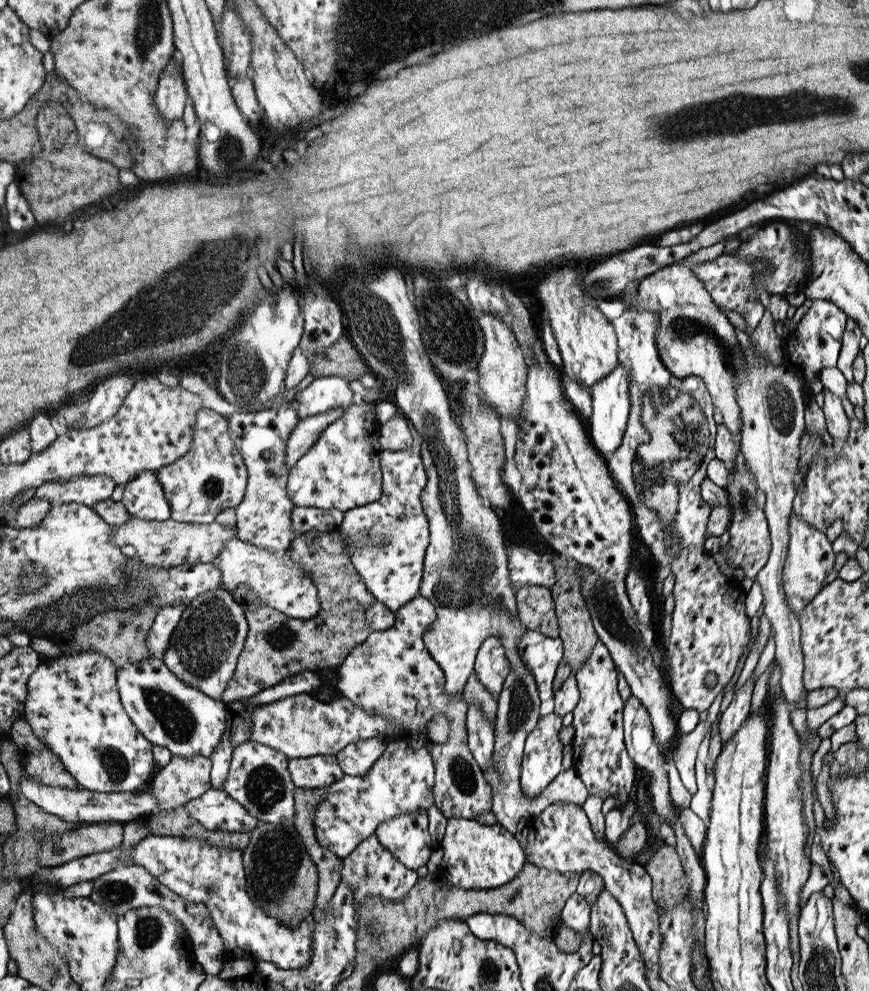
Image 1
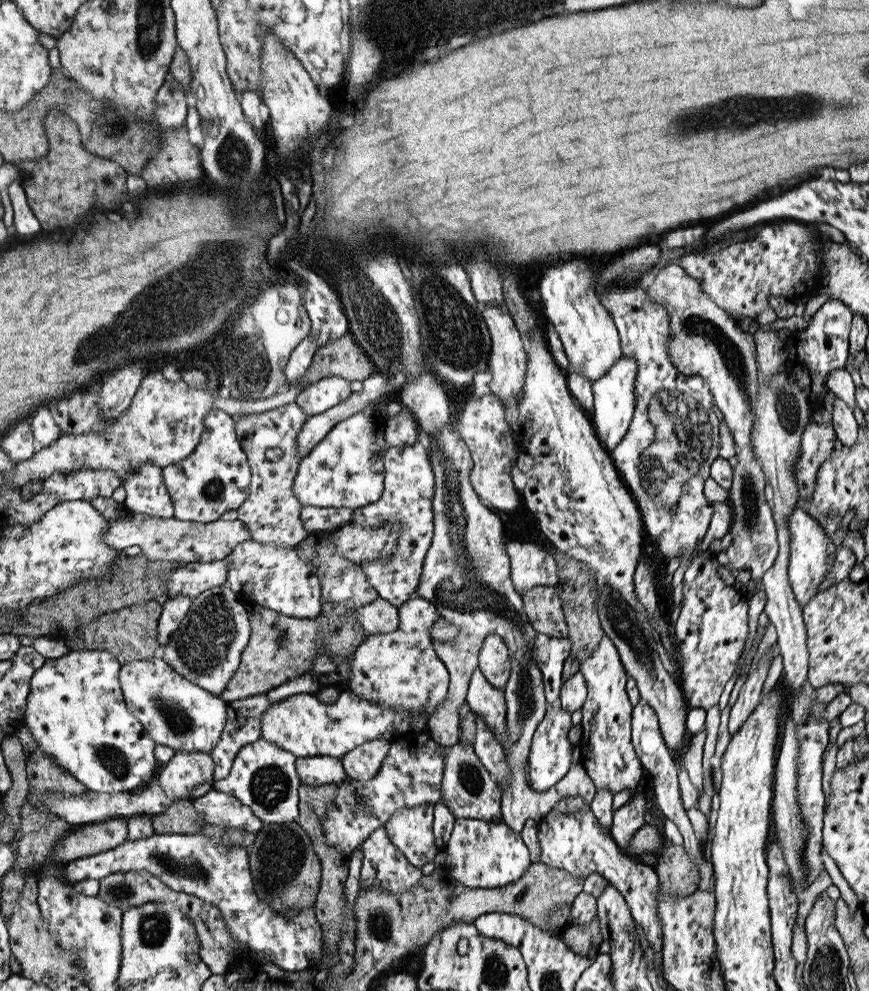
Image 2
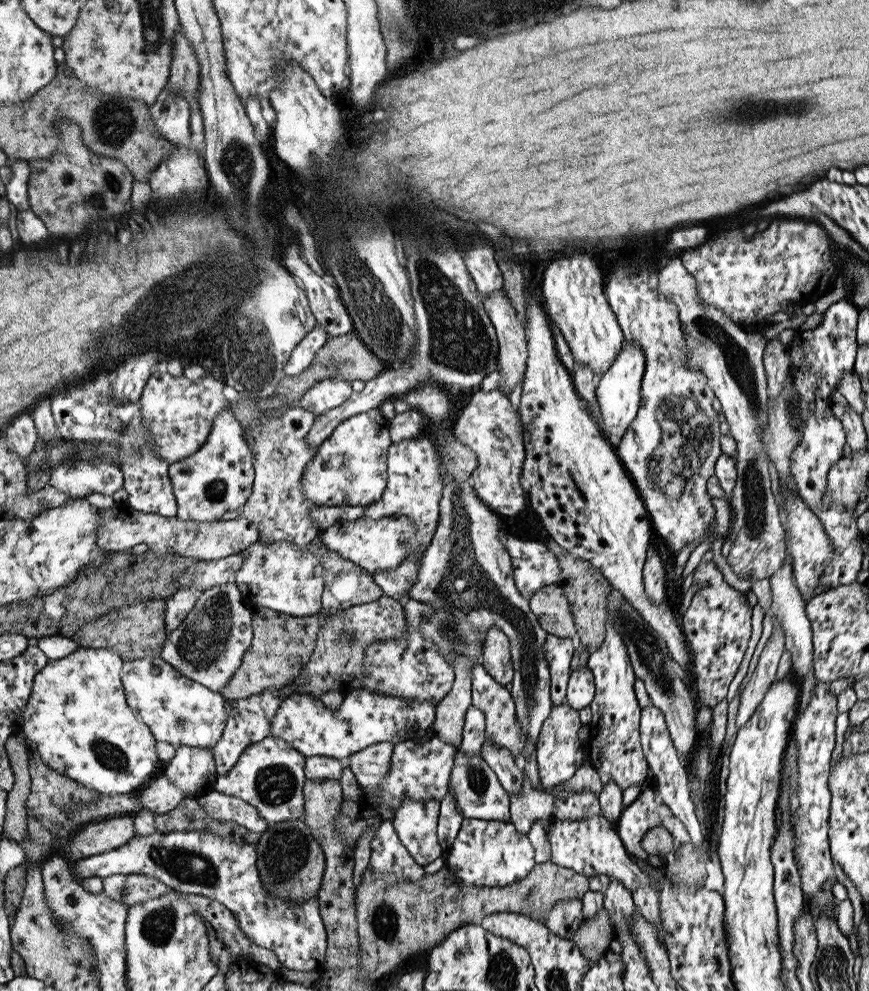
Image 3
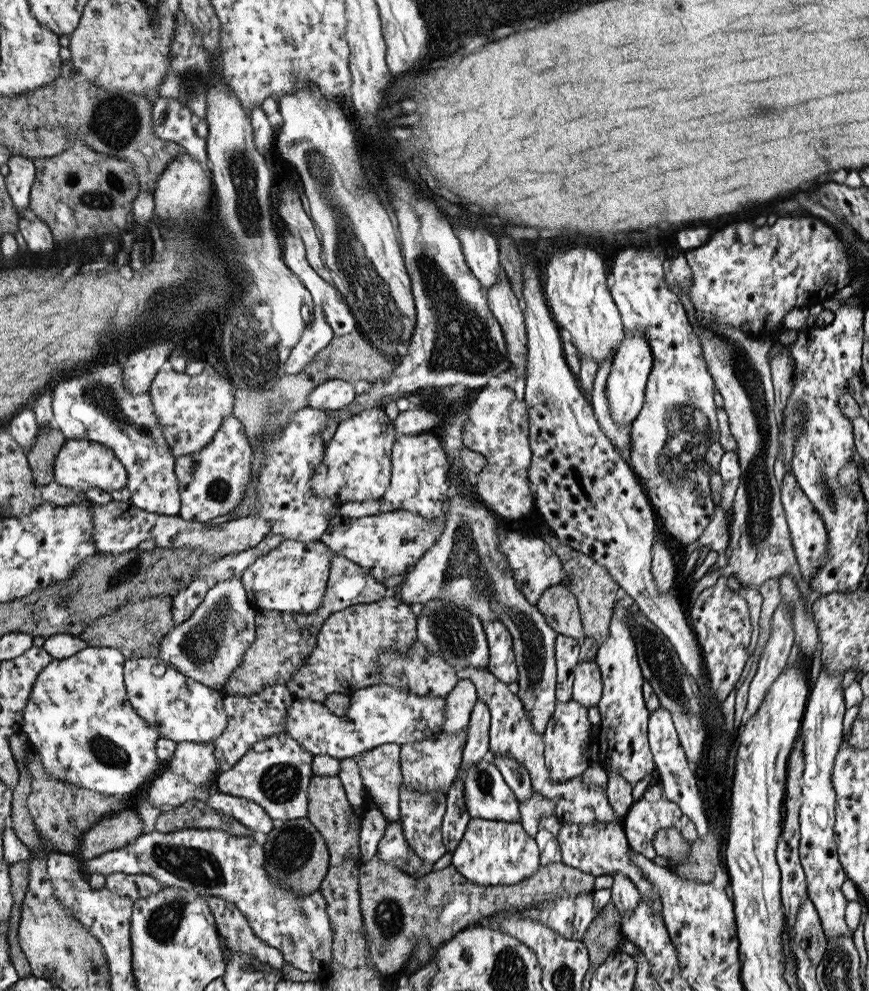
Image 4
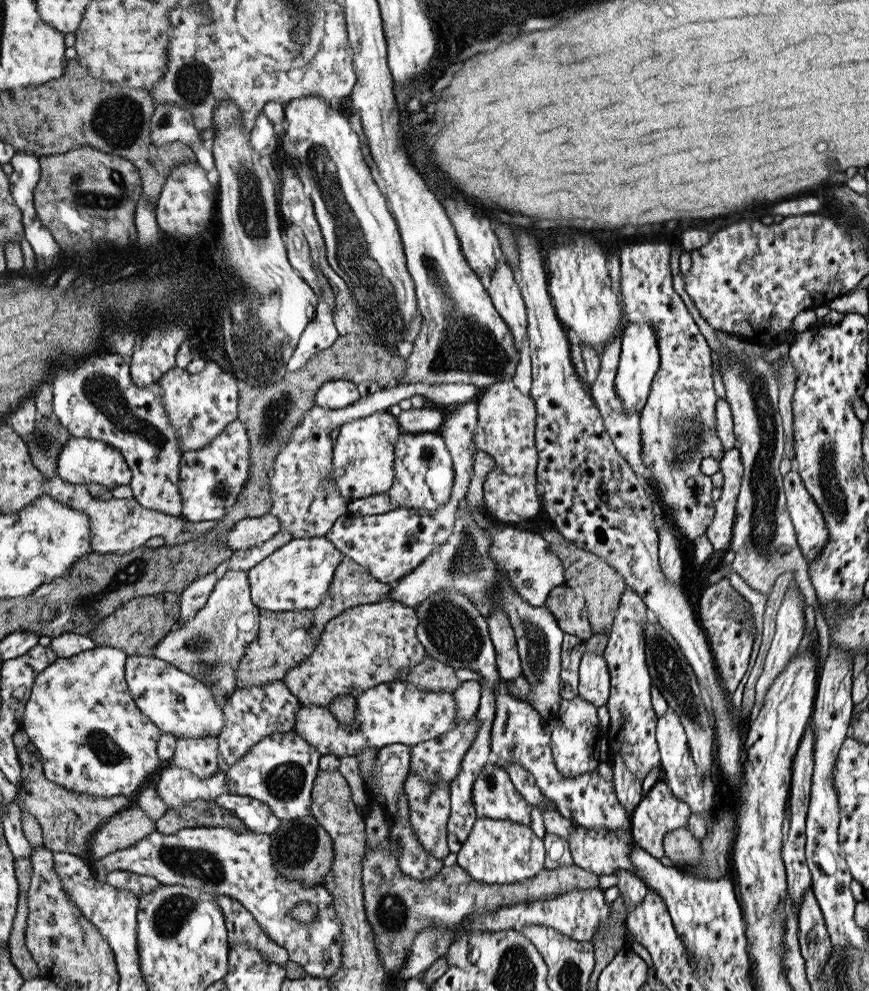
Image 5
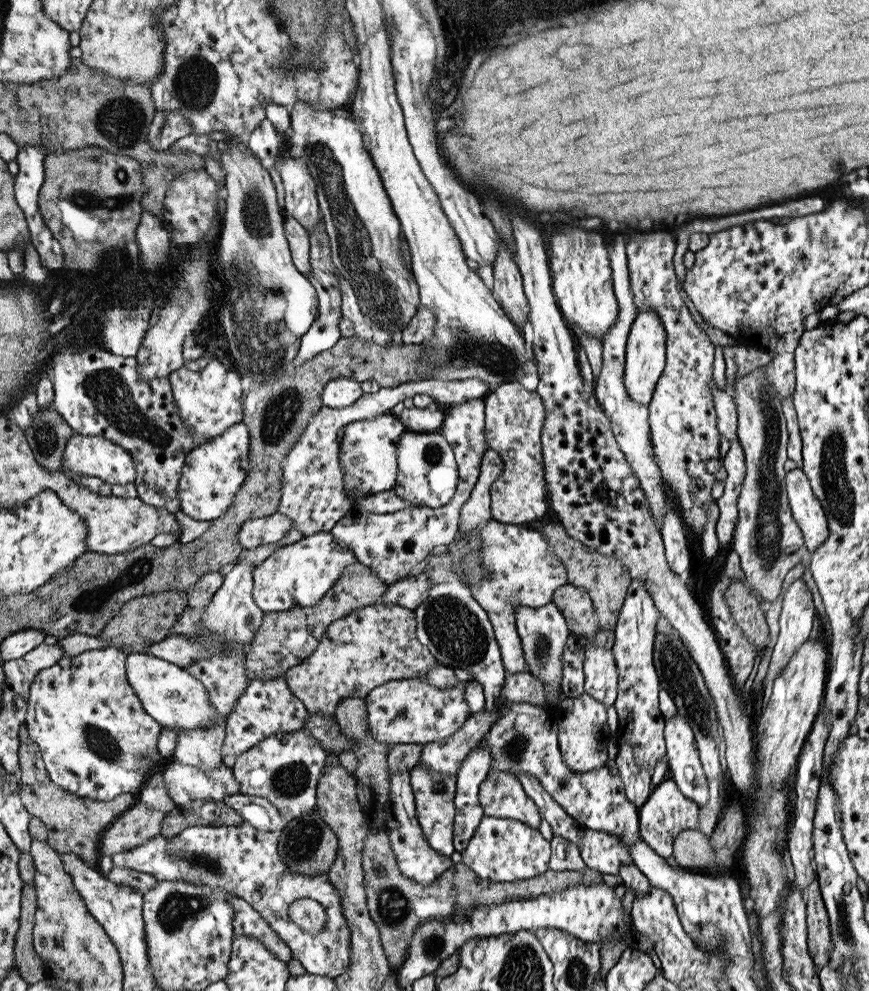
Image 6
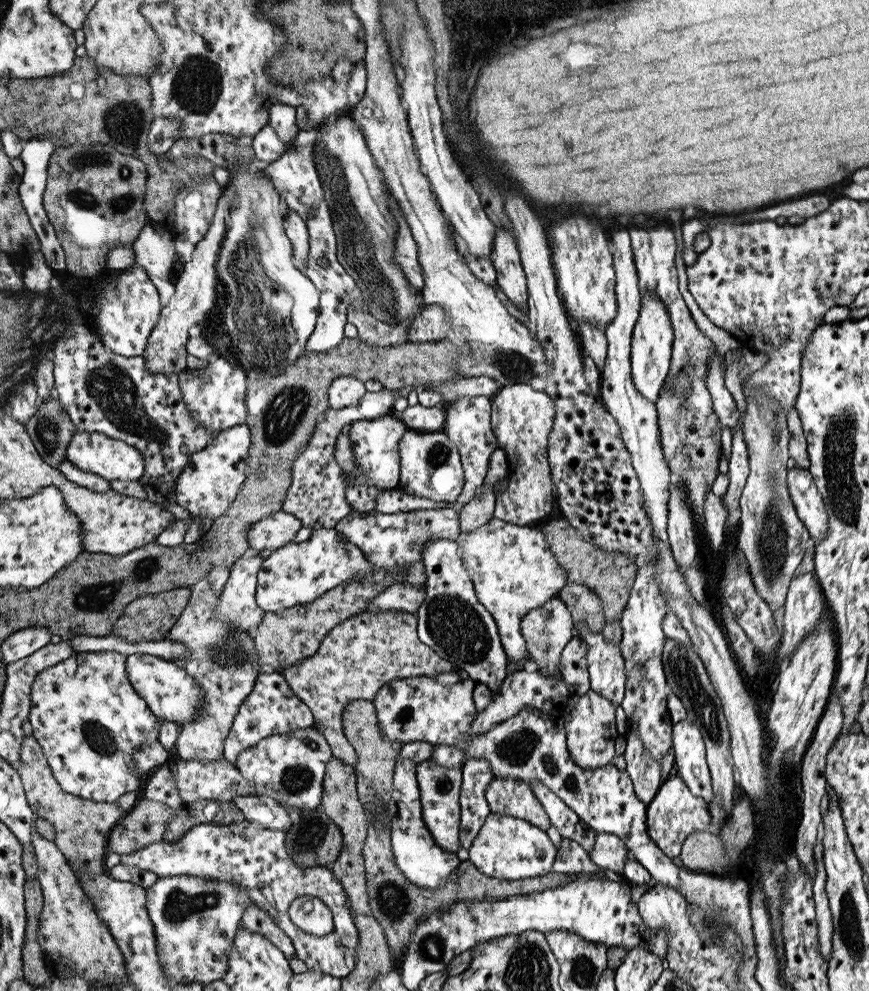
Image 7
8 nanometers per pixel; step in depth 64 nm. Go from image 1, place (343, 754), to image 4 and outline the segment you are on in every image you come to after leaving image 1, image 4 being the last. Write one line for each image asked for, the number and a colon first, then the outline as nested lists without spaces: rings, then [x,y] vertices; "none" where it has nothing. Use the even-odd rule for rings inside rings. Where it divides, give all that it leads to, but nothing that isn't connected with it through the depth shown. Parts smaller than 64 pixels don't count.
2: [[[371,740],[365,742],[361,746],[355,746],[353,750],[345,752],[339,760],[343,764],[343,772],[349,780],[359,780],[359,782],[367,782],[373,780],[377,776],[377,770],[385,758],[385,754],[389,752],[391,742],[387,740]]]
3: [[[377,742],[347,758],[353,778],[357,778],[357,784],[363,792],[379,796],[379,782],[385,780],[387,772],[391,770],[389,764],[393,748],[395,746],[391,742]]]
4: [[[381,744],[359,756],[353,756],[357,768],[361,770],[361,782],[365,782],[365,792],[371,796],[373,804],[395,814],[399,810],[401,792],[401,746]]]

